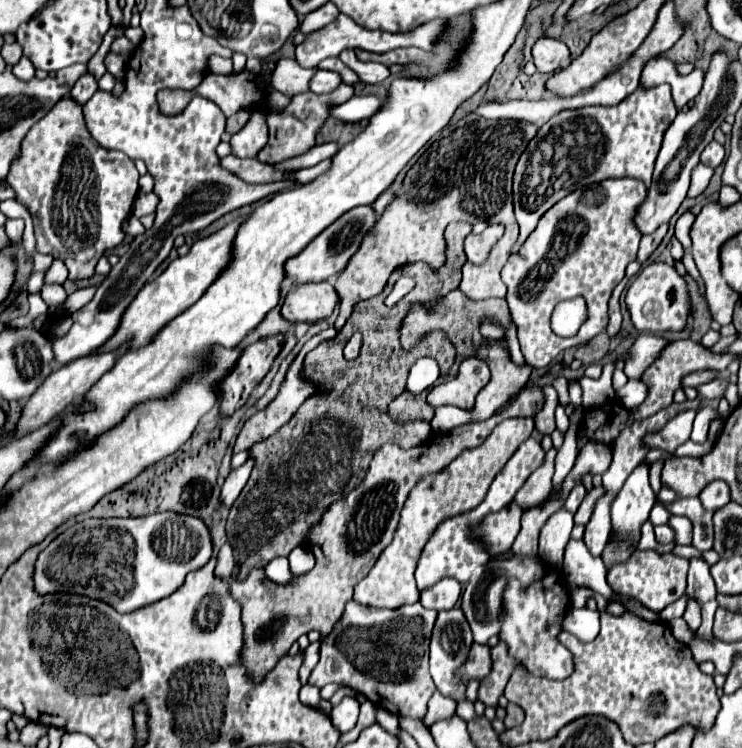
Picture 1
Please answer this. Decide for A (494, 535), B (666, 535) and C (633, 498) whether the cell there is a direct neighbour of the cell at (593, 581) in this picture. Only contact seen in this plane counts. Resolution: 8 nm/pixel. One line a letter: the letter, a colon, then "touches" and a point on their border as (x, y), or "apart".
A: apart
B: apart
C: touches (604, 563)

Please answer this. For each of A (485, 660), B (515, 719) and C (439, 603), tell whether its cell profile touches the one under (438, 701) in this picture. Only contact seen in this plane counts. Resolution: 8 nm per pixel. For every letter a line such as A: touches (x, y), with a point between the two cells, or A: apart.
A: apart
B: apart
C: apart

